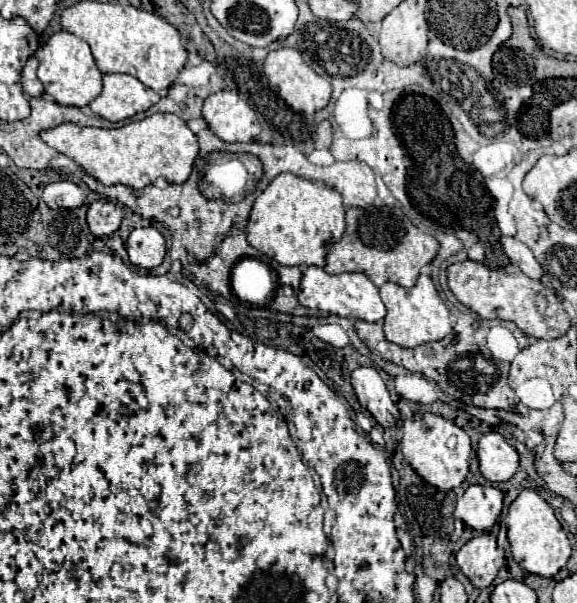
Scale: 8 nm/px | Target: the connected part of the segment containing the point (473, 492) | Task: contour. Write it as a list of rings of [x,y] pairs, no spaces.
[[[472,484],[456,502],[454,518],[474,530],[488,530],[502,512],[502,490],[494,486]]]

